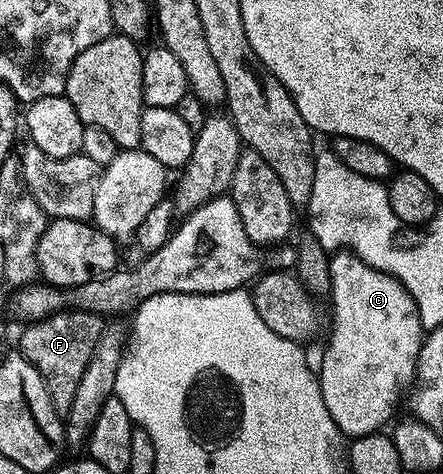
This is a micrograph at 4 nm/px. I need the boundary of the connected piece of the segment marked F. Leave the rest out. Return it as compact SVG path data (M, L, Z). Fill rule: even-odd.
M57 312L54 316L37 320L33 324L25 324L22 329L20 355L24 356L27 362L31 362L35 370L39 370L57 413L68 412L71 398L75 398L75 390L79 390L79 378L83 378L83 370L87 370L91 354L95 354L95 342L99 342L103 331L102 317L86 312Z

